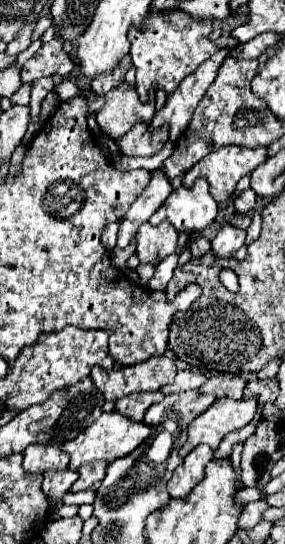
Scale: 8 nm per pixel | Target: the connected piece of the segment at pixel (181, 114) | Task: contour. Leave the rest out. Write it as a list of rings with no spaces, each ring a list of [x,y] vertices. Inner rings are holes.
[[[220,49],[208,61],[204,61],[194,73],[190,73],[186,81],[182,81],[178,89],[168,95],[166,105],[160,111],[156,111],[154,119],[150,121],[150,131],[156,131],[162,125],[168,125],[170,141],[178,141],[178,137],[186,131],[186,125],[190,123],[190,117],[196,105],[200,103],[206,89],[214,81],[226,55],[228,55],[228,49]]]

